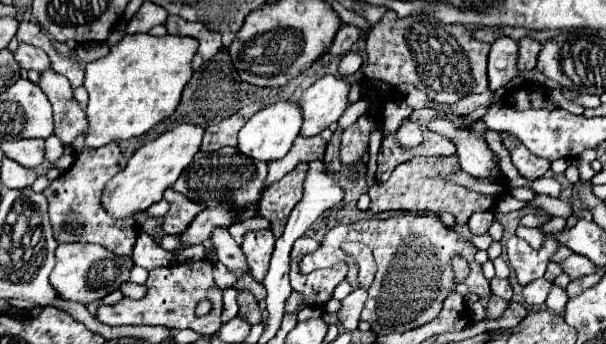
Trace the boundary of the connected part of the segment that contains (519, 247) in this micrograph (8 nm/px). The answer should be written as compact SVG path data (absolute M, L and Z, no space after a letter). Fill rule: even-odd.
M512 236L506 244L506 250L508 250L508 264L514 268L518 282L526 286L544 276L548 260L558 250L558 244L554 242L554 238L548 238L546 244L536 252L522 238Z

